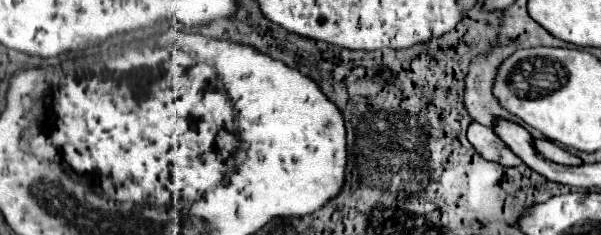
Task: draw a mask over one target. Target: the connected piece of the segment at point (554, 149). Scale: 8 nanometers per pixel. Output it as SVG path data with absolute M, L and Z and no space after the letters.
M534 140L534 146L536 146L536 150L538 150L544 158L548 158L548 160L552 160L552 162L556 162L556 164L578 166L578 164L582 162L580 156L576 156L576 154L572 154L572 152L566 152L564 148L560 148L560 146L556 146L556 144L548 142L548 140Z

